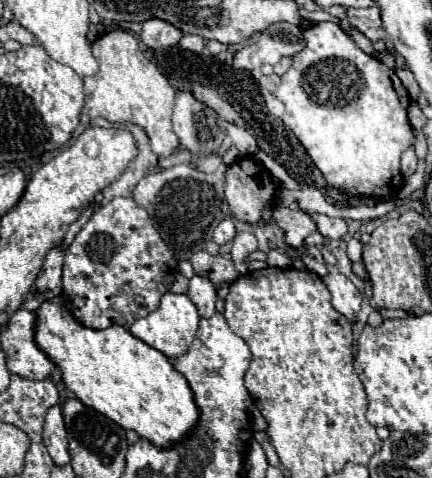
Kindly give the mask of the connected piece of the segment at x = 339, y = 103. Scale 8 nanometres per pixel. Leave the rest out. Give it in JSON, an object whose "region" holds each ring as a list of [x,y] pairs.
{"region":[[[314,23],[310,25],[308,29],[304,29],[304,41],[306,41],[306,47],[294,55],[294,63],[292,67],[288,69],[288,73],[282,75],[282,81],[280,81],[280,87],[276,89],[276,99],[280,99],[284,105],[286,105],[286,115],[282,115],[282,121],[286,127],[290,127],[294,131],[294,135],[298,137],[298,141],[304,145],[304,149],[308,151],[308,155],[312,157],[312,161],[316,163],[316,167],[322,171],[322,175],[326,177],[328,185],[334,187],[334,189],[340,189],[342,193],[350,195],[350,197],[388,197],[388,195],[396,195],[396,191],[404,185],[404,177],[400,175],[400,155],[412,147],[414,143],[414,135],[412,135],[412,127],[408,123],[408,97],[404,97],[404,89],[398,93],[396,91],[396,85],[394,85],[394,79],[390,77],[390,69],[380,61],[376,59],[374,55],[368,55],[364,53],[342,29],[340,25],[336,23]]]}

